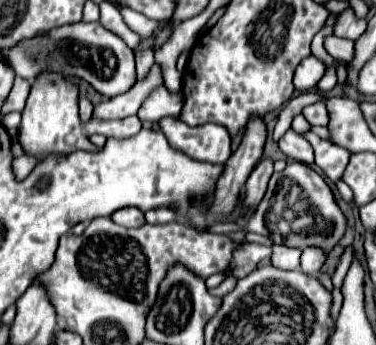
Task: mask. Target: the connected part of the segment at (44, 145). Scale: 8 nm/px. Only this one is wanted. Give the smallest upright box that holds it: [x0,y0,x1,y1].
[19,71,102,157]

